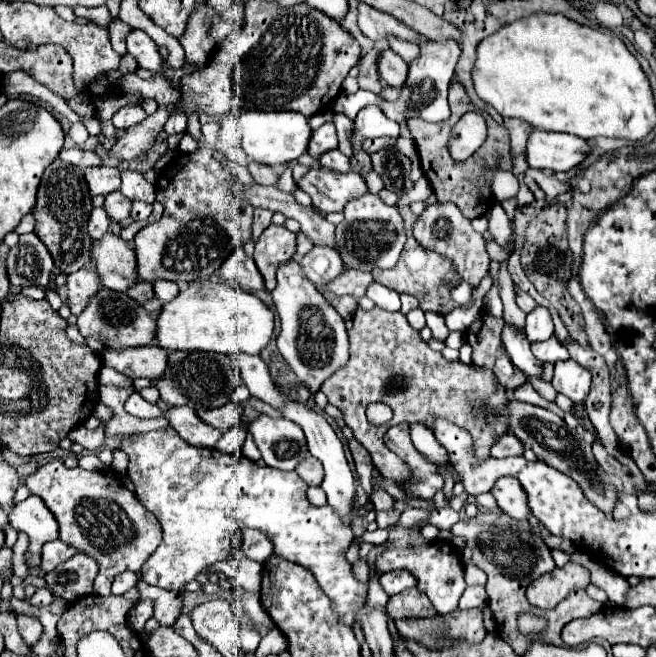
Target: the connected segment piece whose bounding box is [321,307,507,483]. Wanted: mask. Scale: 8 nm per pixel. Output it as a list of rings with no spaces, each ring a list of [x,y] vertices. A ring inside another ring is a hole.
[[[359,307],[349,331],[349,353],[347,365],[329,377],[321,385],[321,391],[331,405],[341,409],[347,427],[351,427],[355,439],[369,451],[373,465],[385,479],[401,483],[409,477],[407,465],[397,455],[389,455],[383,443],[385,431],[397,423],[417,421],[431,427],[433,417],[445,417],[473,435],[477,457],[489,457],[489,445],[493,445],[501,433],[507,433],[505,389],[497,385],[495,375],[489,369],[461,361],[445,361],[439,351],[431,351],[427,343],[421,341],[401,311],[387,313],[379,307],[363,311]],[[377,401],[393,409],[393,419],[391,423],[373,427],[373,423],[367,421],[365,409]]]

